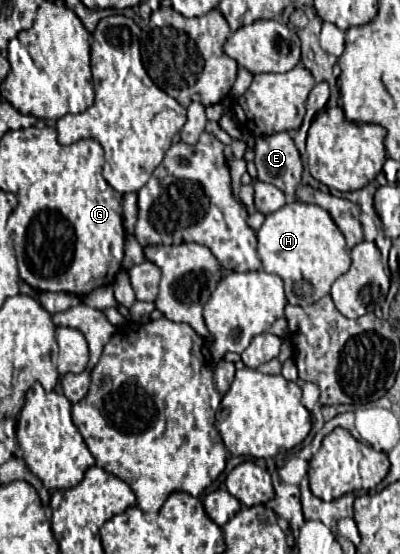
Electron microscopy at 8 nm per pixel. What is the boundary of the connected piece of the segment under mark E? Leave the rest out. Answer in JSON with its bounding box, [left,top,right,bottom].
[254,132,302,198]

